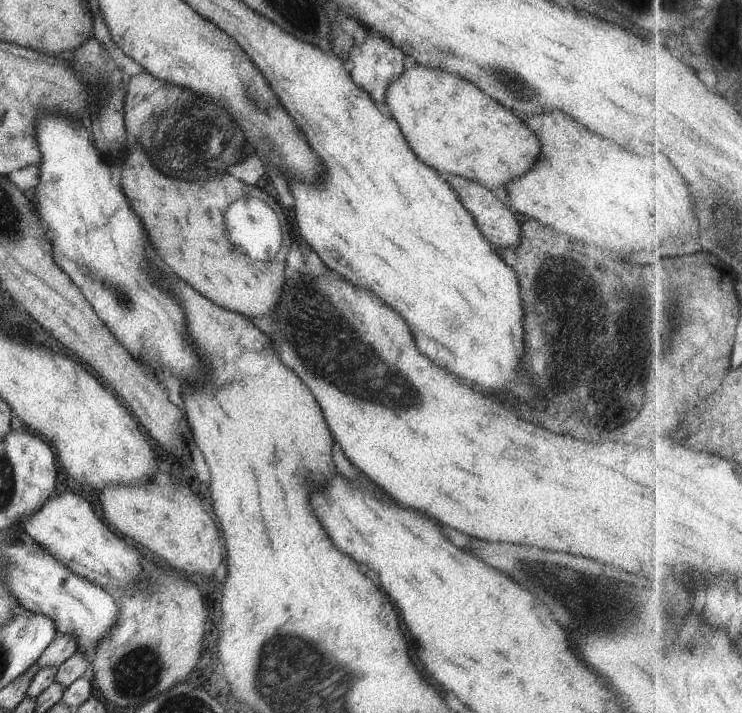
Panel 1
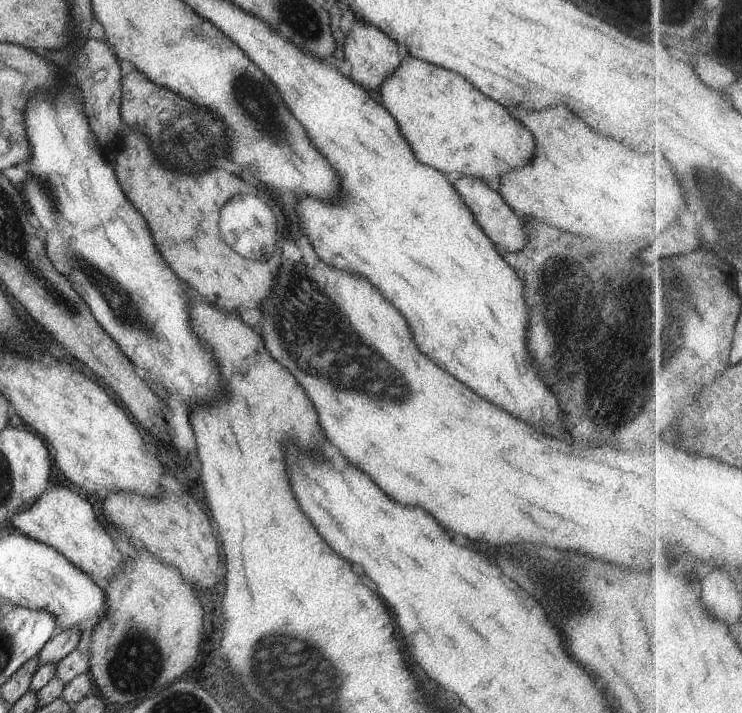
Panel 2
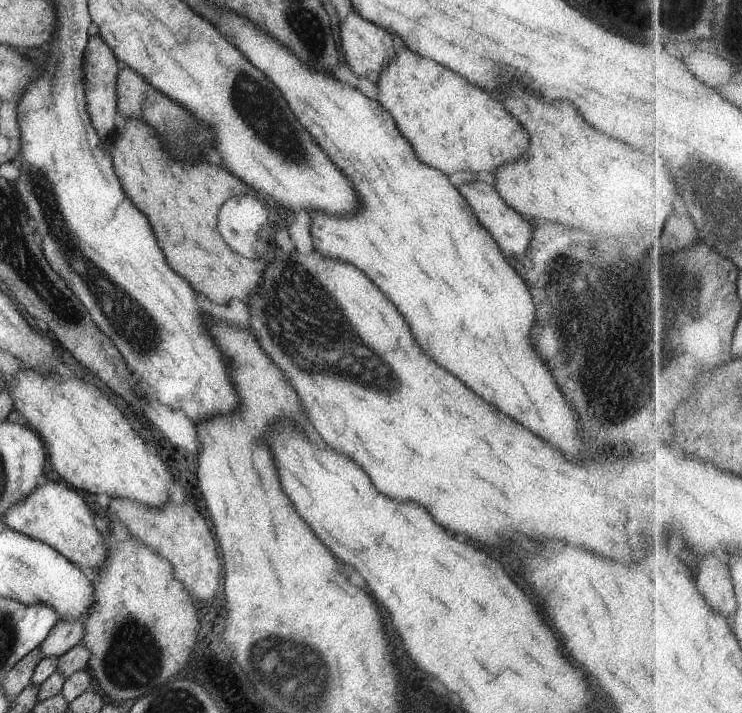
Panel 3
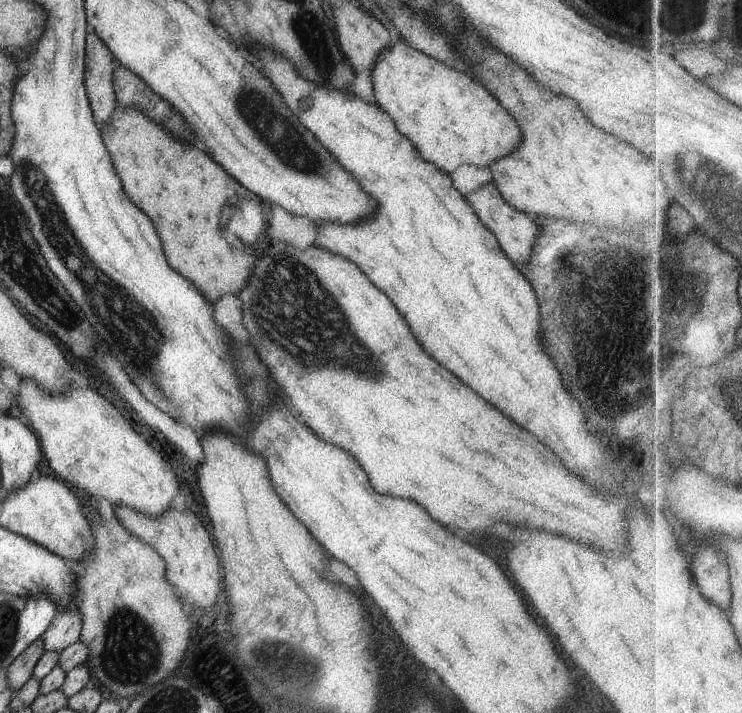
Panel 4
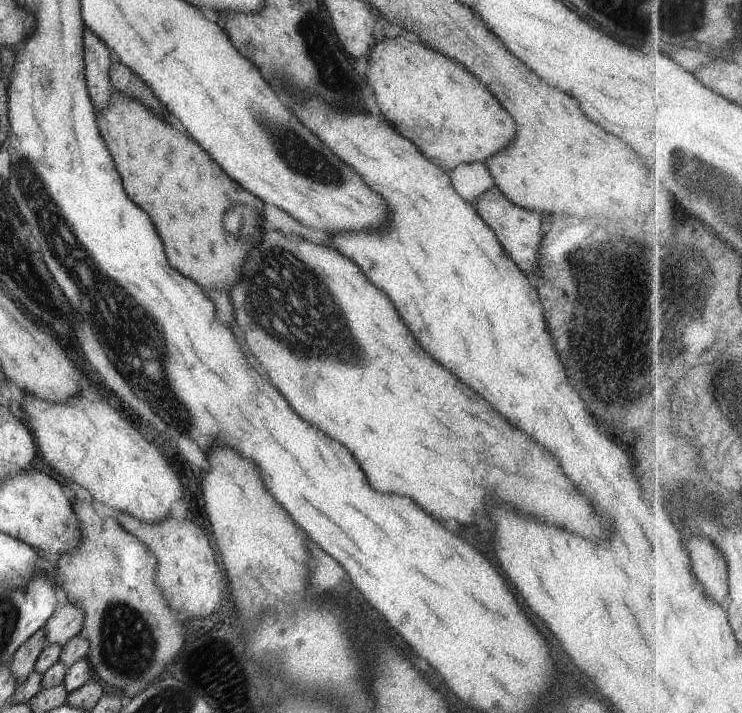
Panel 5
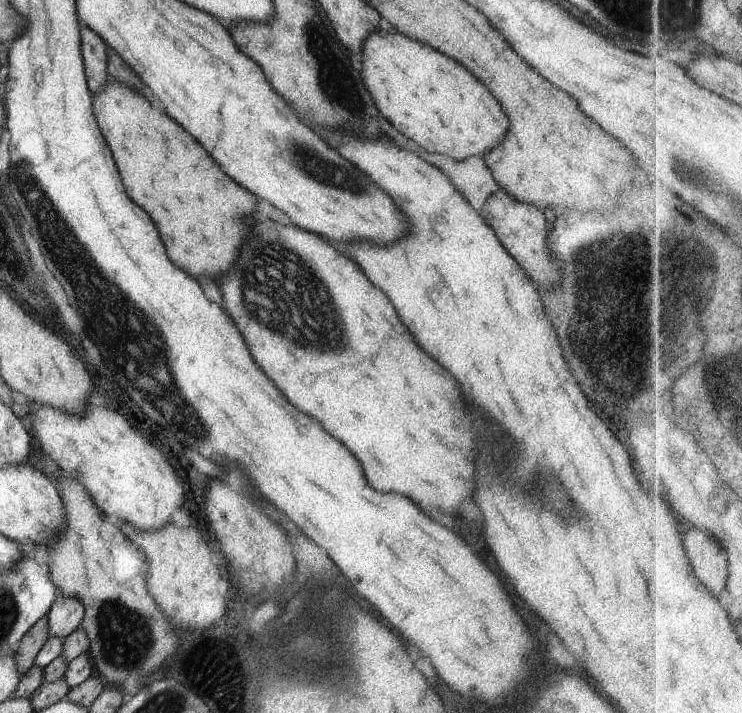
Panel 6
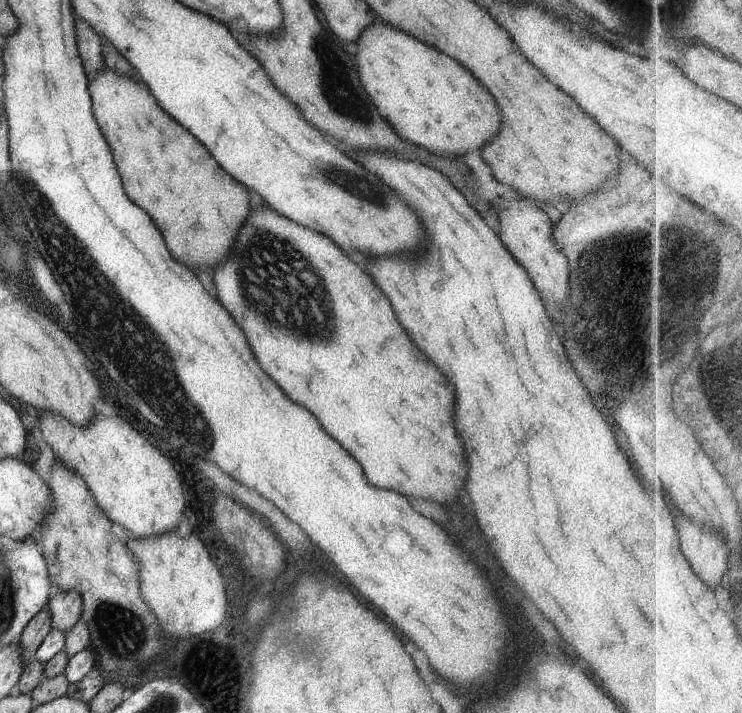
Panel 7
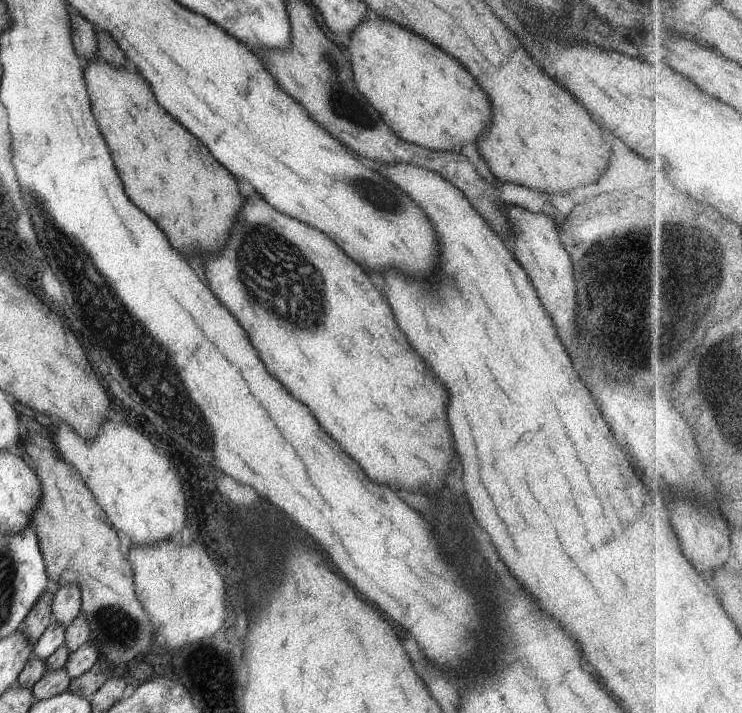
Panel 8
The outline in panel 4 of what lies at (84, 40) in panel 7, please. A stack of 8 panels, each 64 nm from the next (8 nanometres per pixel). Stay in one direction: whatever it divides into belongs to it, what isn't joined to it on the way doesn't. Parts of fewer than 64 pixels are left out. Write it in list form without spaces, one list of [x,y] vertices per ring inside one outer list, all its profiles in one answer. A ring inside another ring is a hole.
[[[88,34],[84,71],[87,99],[98,126],[110,120],[102,126],[102,138],[112,156],[114,170],[122,180],[124,192],[152,220],[172,270],[192,280],[192,284],[212,302],[228,292],[234,296],[240,294],[240,288],[252,278],[256,262],[256,256],[246,252],[262,254],[270,244],[268,220],[260,206],[262,200],[252,192],[248,200],[248,190],[202,150],[184,148],[142,112],[118,106],[113,87],[114,68],[114,56],[104,42],[96,34]]]

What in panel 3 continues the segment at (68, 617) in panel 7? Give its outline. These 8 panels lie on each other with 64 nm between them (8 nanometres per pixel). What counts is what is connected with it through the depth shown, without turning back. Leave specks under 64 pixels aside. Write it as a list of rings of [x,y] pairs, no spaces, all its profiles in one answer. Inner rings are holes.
[[[59,620],[46,640],[39,646],[43,658],[60,658],[84,638],[84,620]]]

